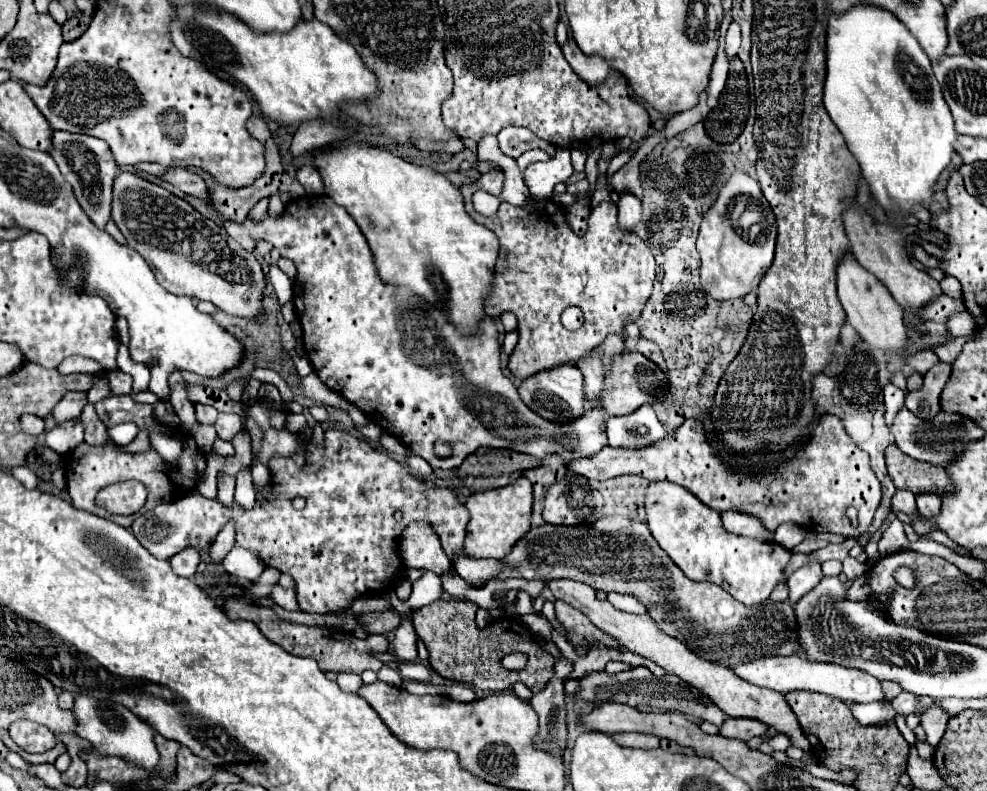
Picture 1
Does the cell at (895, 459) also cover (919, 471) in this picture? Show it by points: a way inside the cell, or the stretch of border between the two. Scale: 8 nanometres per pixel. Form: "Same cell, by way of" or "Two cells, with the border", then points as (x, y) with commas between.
Same cell, by way of (904, 467)

